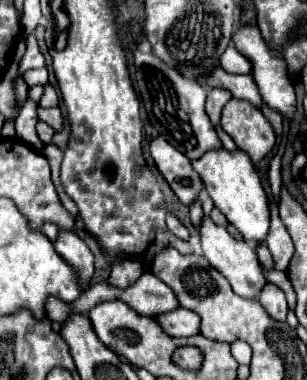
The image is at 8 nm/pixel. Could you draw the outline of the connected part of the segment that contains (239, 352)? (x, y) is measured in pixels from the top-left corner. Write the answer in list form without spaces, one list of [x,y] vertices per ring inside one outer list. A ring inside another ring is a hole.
[[[243,340],[231,342],[231,354],[239,364],[249,364],[251,362],[251,346]]]

